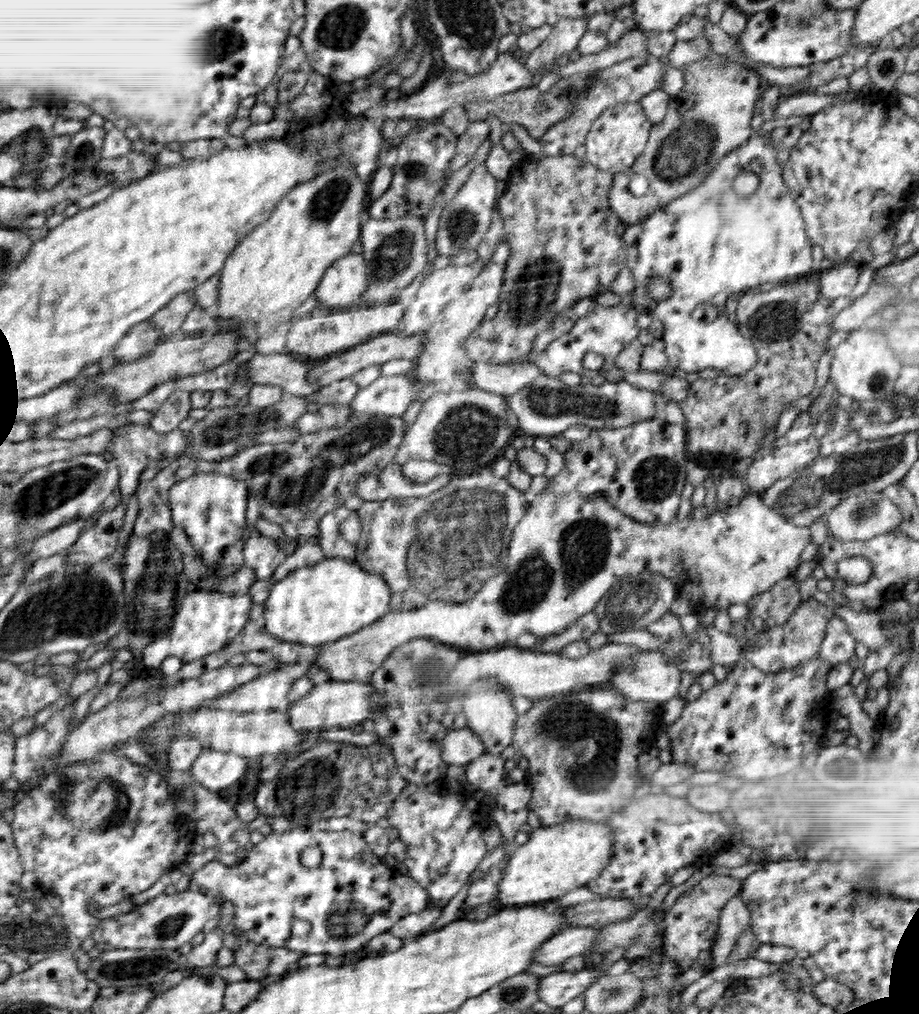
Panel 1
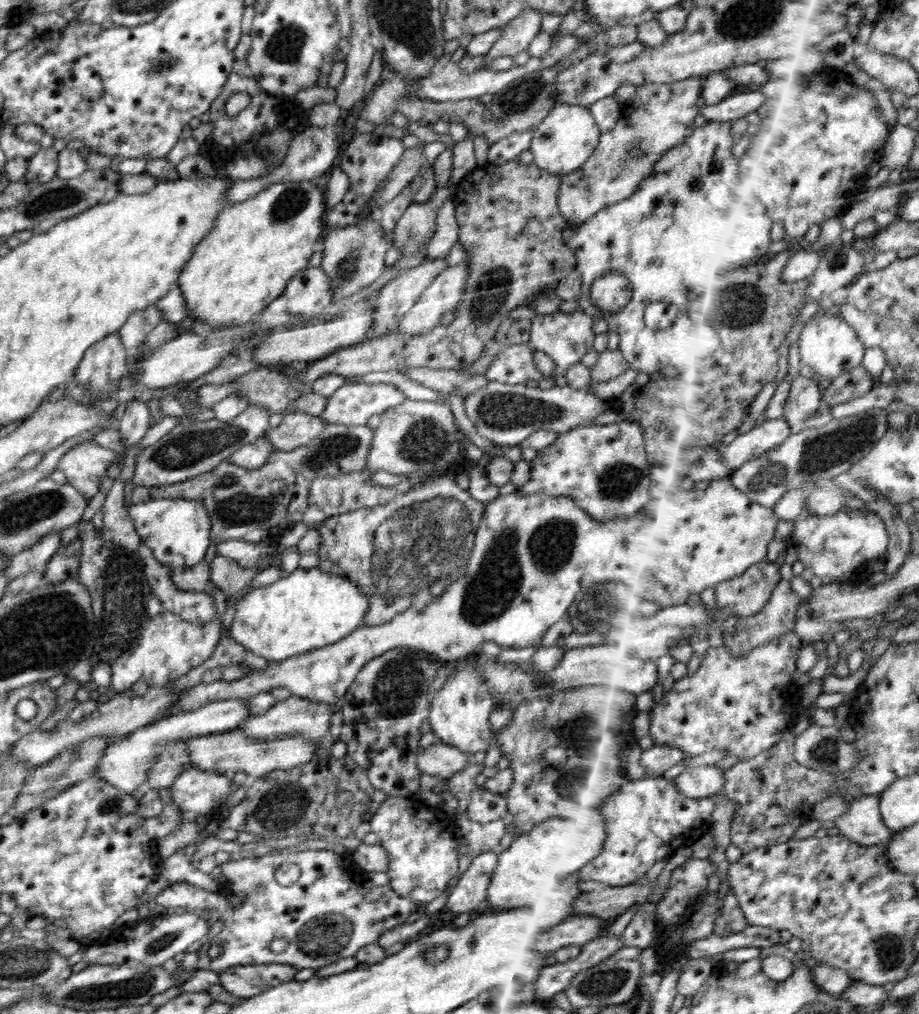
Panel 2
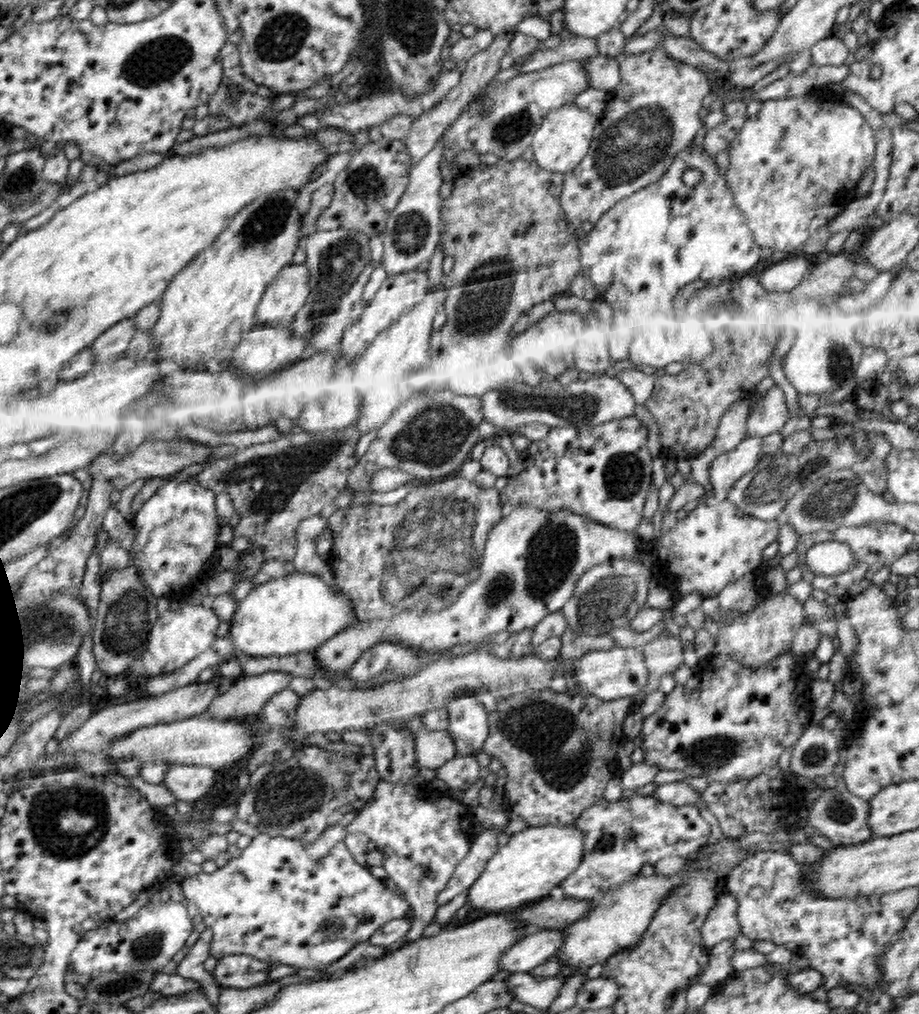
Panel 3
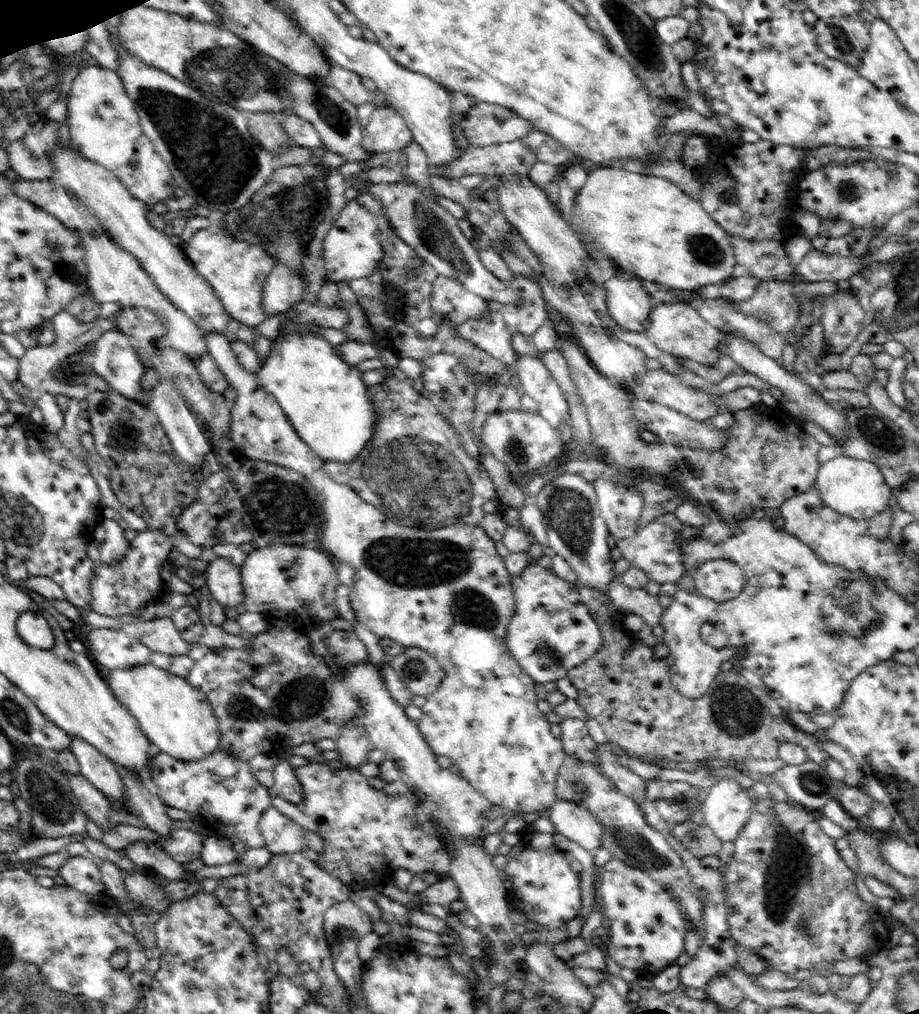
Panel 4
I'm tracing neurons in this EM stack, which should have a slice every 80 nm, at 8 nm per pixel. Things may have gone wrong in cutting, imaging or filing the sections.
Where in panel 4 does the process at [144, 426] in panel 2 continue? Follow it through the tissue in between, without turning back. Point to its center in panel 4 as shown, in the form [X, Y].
[492, 161]

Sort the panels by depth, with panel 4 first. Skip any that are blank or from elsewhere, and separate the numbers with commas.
4, 2, 1, 3

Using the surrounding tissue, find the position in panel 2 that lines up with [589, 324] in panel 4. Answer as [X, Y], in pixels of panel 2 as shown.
[327, 332]

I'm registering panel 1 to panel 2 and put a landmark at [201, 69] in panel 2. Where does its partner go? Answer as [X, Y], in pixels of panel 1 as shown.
[256, 50]

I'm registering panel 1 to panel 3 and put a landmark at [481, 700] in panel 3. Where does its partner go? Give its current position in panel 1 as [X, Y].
[504, 698]

